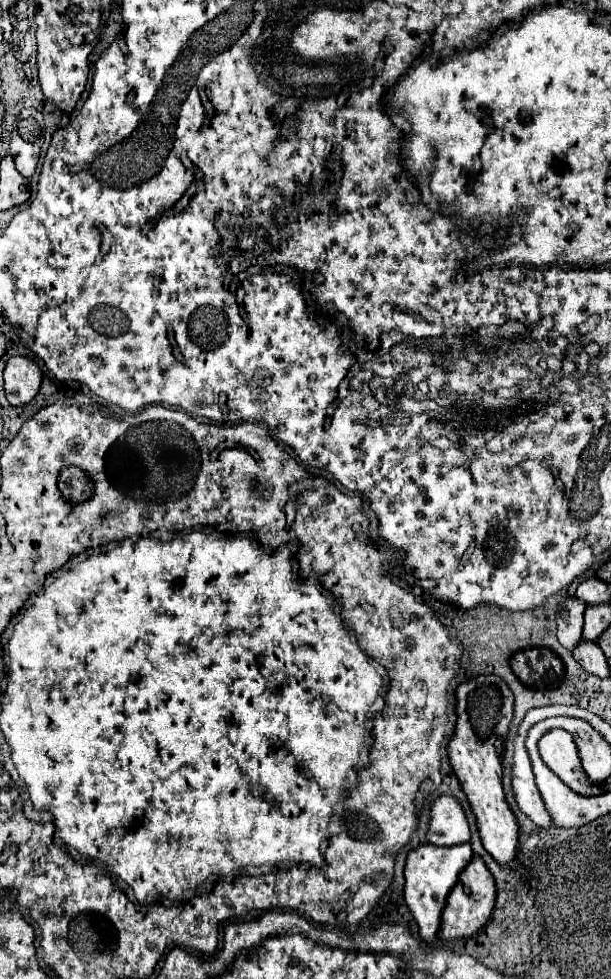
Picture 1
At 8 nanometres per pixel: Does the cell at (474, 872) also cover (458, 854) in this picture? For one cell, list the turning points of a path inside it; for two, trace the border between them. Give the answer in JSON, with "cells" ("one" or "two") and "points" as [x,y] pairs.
{"cells":"two","points":[[441,916],[447,902],[447,897],[451,889],[457,884],[459,873],[467,866],[467,863],[473,858],[474,854]]}

